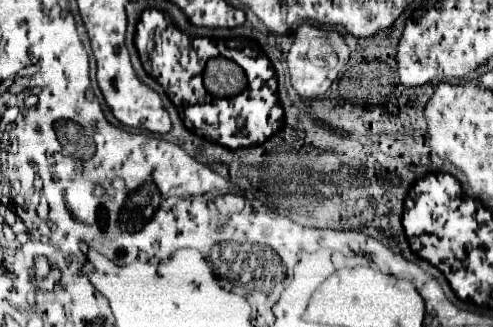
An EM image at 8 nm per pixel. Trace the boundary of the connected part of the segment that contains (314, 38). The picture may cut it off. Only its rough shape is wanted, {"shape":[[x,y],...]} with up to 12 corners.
{"shape":[[302,24],[288,52],[292,88],[322,96],[346,70],[341,33]]}

